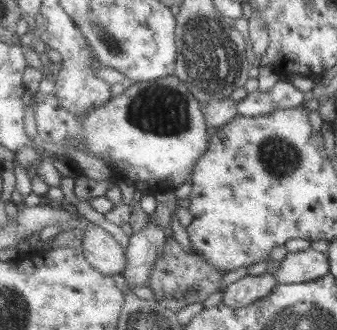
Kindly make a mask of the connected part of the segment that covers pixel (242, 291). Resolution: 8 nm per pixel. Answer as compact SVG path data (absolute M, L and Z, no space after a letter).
M249 273L227 286L223 292L222 303L232 308L247 307L254 301L269 295L276 285L273 275L265 273L255 276Z

